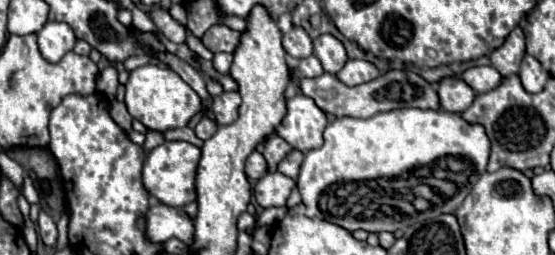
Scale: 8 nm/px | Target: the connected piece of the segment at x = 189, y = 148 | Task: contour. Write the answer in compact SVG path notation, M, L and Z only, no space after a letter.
M164 141L156 149L152 149L144 159L142 183L146 191L152 197L156 197L160 203L170 207L184 207L186 203L196 201L194 177L196 177L198 161L200 161L200 149L196 145L186 141Z

